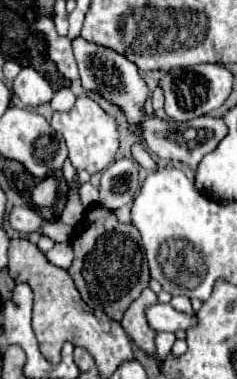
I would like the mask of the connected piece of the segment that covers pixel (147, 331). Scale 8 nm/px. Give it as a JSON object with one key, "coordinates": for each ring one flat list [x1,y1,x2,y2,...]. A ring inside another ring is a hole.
{"coordinates":[[145,288,141,296,127,308,121,326,125,328,127,336,145,352,155,356,155,332,149,328,145,320,145,308,149,304,157,304,157,296,151,288]]}

